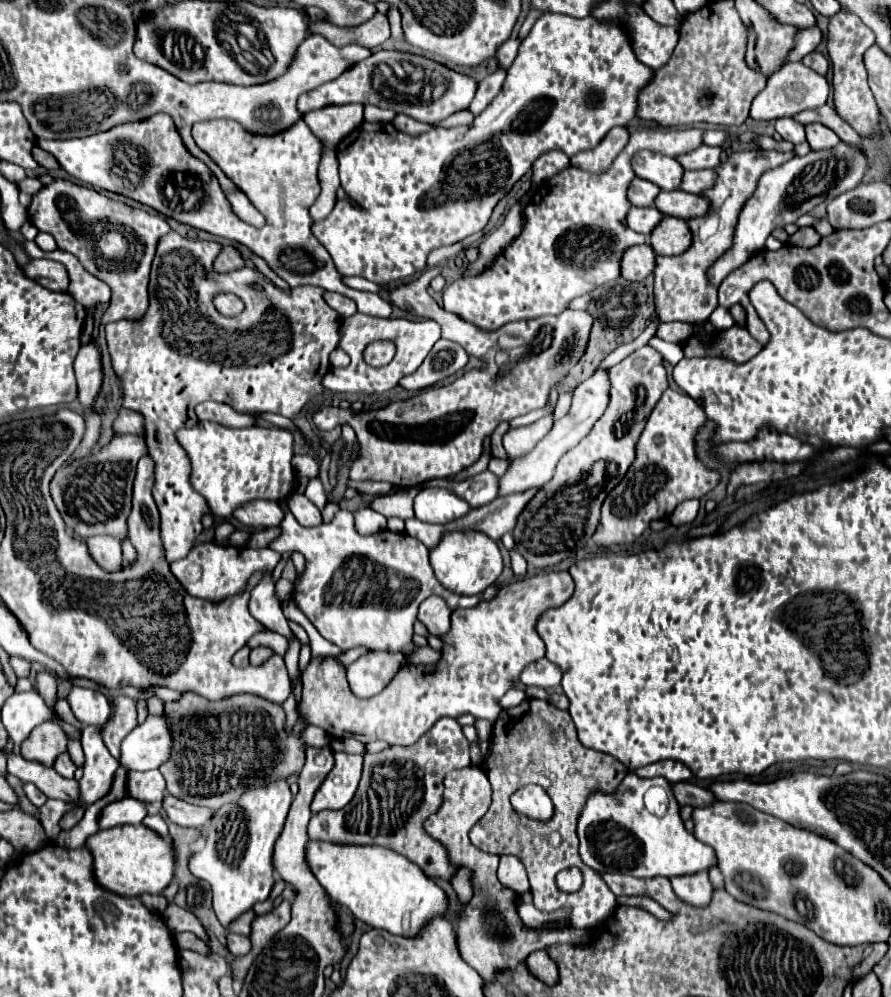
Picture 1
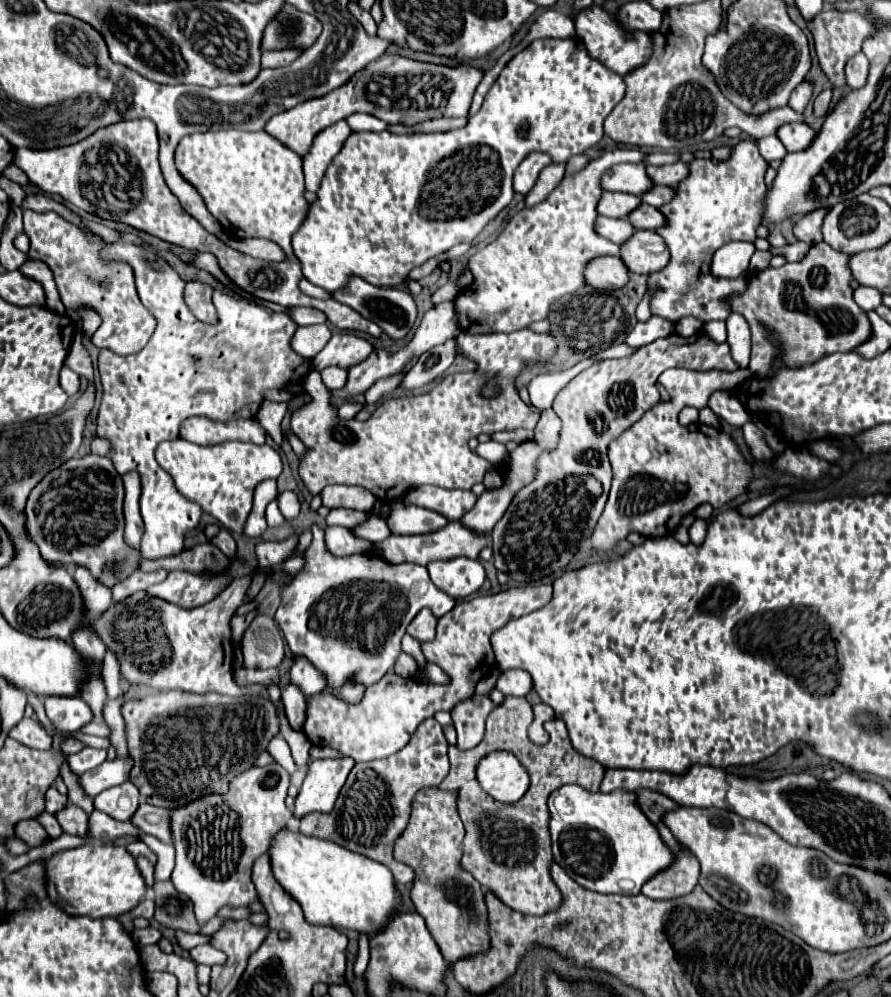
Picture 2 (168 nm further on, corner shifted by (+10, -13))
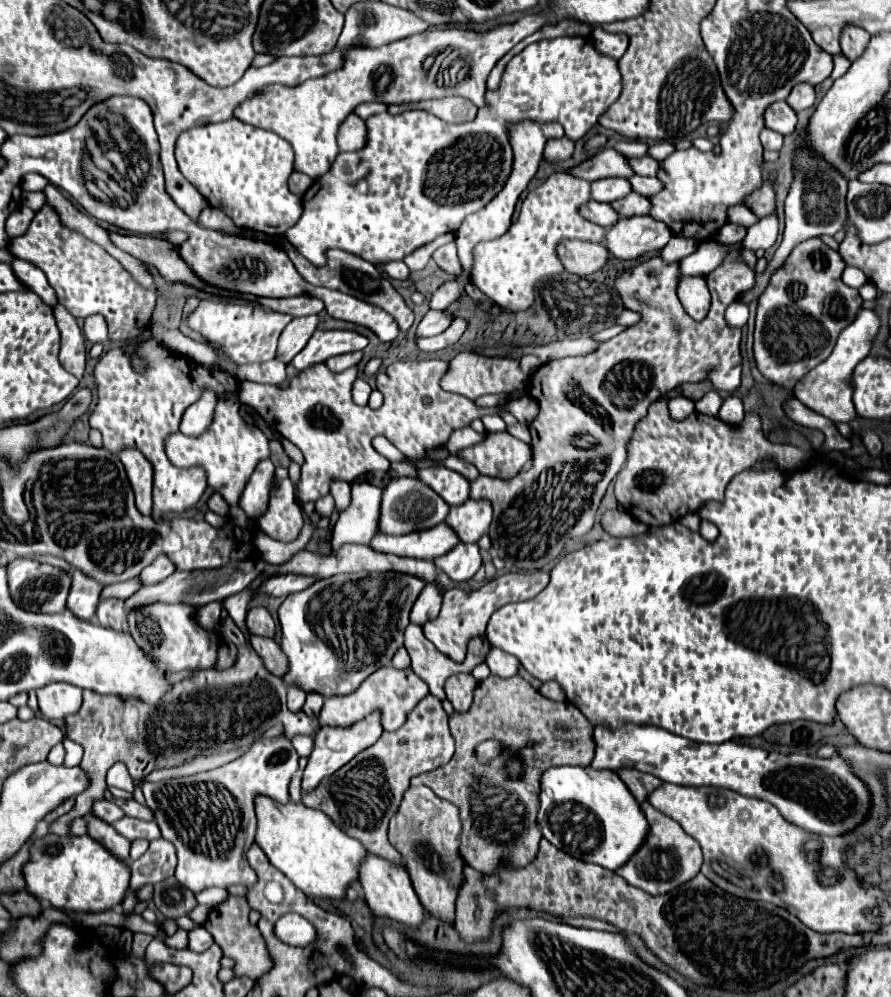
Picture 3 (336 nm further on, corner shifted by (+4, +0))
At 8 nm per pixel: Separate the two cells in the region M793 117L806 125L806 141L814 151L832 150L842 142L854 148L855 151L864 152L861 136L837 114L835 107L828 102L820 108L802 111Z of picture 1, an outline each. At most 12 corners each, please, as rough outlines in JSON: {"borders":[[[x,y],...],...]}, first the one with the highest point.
{"borders":[[[832,104],[802,111],[795,120],[833,130],[855,151],[864,152],[860,135]],[[806,125],[806,141],[814,151],[837,148],[841,138],[832,129]]]}

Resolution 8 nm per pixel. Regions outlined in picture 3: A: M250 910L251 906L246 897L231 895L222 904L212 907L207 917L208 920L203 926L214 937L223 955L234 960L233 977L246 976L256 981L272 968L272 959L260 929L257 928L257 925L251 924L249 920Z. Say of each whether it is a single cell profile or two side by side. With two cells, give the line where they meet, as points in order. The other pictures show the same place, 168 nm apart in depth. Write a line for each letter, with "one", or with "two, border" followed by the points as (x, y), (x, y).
A: one

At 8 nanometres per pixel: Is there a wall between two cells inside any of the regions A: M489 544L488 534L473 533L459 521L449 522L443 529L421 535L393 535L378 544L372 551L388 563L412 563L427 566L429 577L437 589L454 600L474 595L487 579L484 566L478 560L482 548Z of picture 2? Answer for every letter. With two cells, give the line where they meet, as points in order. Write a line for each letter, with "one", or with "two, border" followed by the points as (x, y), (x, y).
A: two, border (477, 560), (458, 556), (447, 560), (433, 560), (426, 565)

